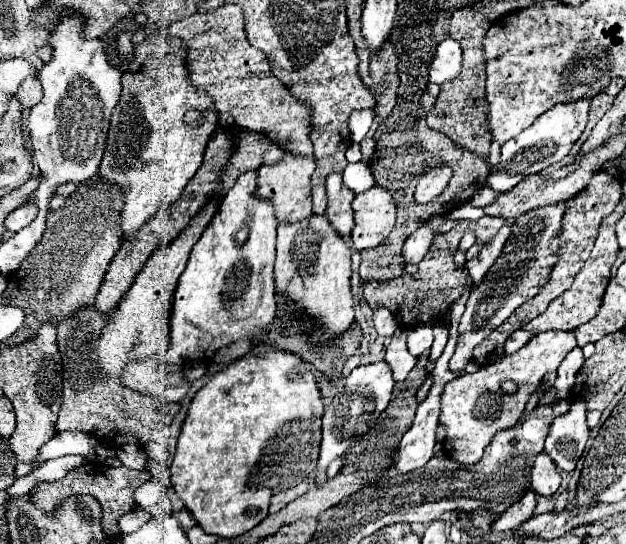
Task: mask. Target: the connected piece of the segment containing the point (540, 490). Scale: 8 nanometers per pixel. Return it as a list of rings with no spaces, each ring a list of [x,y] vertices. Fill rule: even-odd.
[[[541,452],[535,460],[535,466],[531,472],[531,486],[533,486],[533,492],[539,496],[551,496],[561,486],[561,474],[555,462],[551,462],[551,458],[545,452]]]

